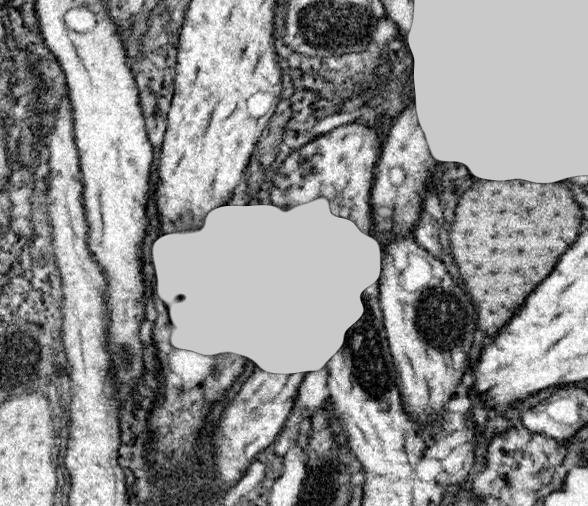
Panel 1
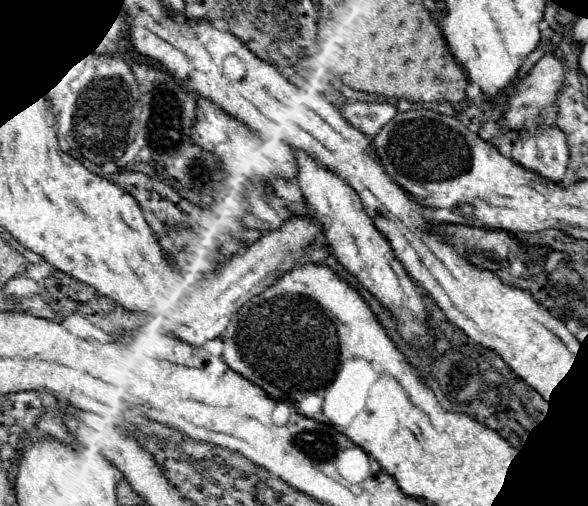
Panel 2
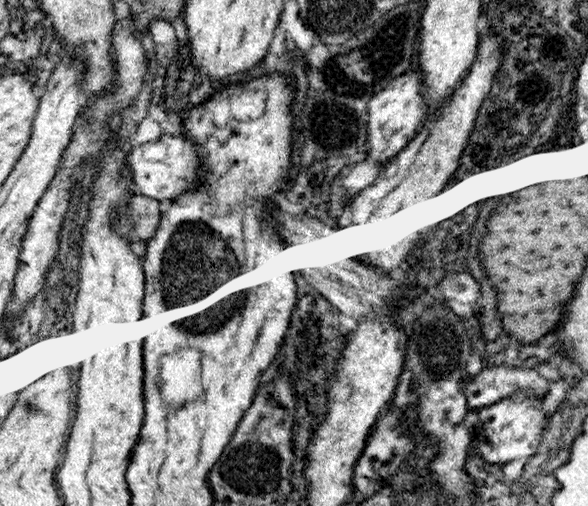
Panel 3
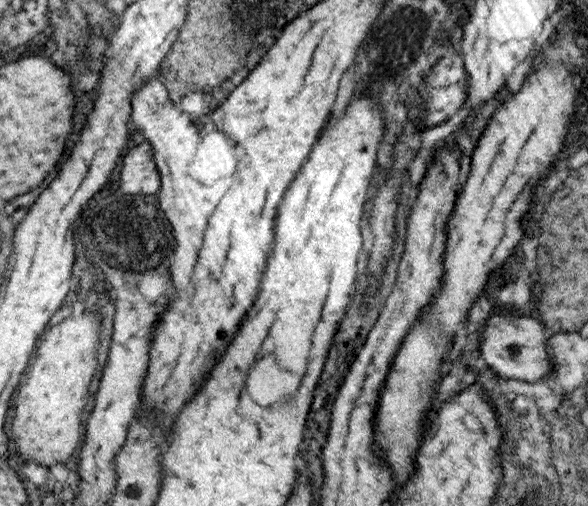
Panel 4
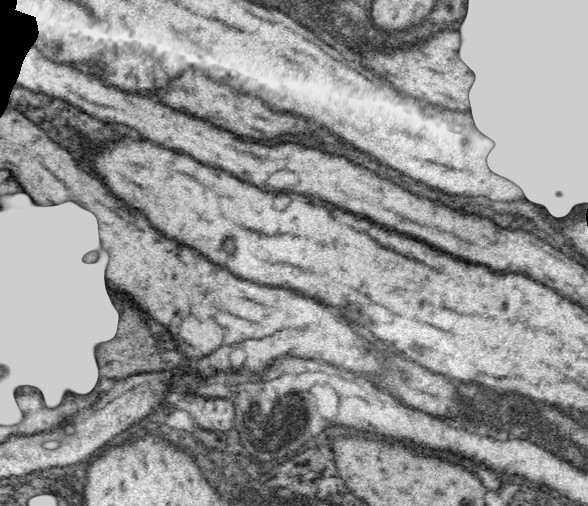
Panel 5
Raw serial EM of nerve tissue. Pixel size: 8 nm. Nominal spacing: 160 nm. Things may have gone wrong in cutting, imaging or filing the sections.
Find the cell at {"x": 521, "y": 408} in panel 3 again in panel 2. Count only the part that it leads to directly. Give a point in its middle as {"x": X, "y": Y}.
{"x": 546, "y": 152}

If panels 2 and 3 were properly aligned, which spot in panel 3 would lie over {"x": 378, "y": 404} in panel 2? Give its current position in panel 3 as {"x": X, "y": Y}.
{"x": 192, "y": 407}

